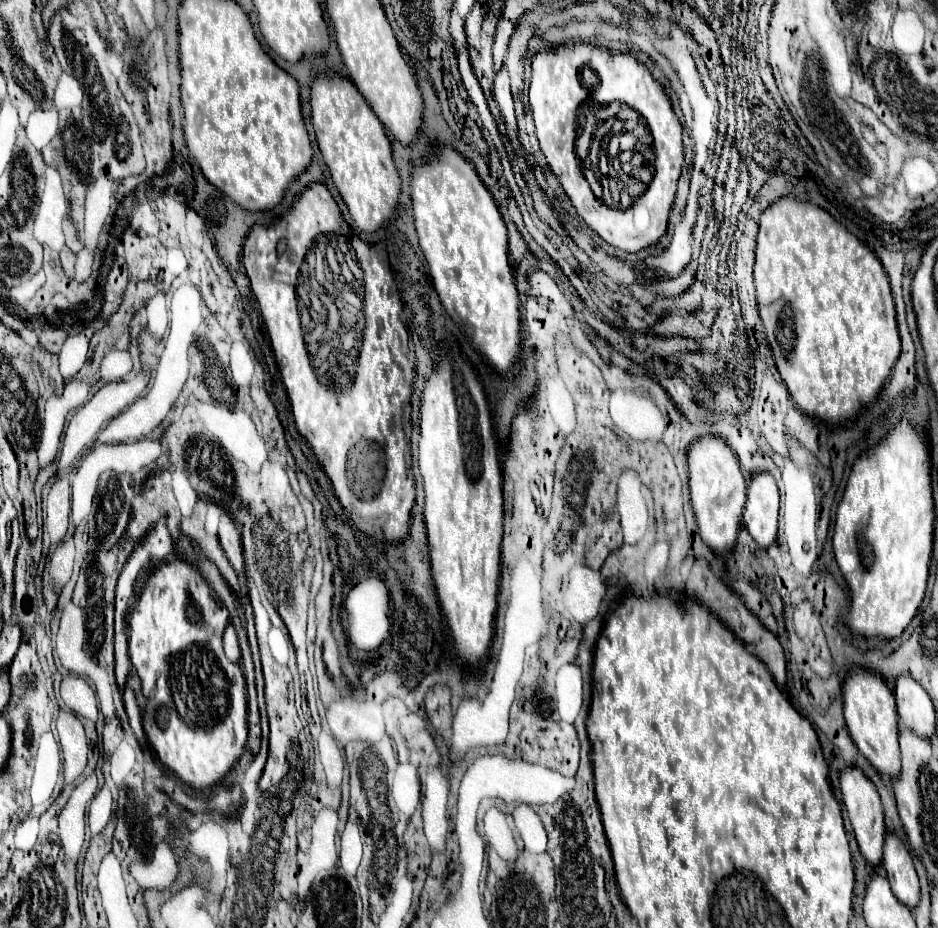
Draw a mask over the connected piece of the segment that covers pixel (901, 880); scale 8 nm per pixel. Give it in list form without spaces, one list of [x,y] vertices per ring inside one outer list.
[[[894,834],[886,836],[882,866],[886,870],[886,876],[888,876],[888,882],[890,882],[890,888],[892,888],[894,896],[904,906],[914,910],[920,902],[918,876],[916,876],[910,852],[902,844],[902,840]]]

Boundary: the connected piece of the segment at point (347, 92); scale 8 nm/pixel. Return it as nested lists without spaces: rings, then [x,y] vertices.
[[[338,74],[314,80],[310,106],[318,146],[334,186],[346,202],[356,226],[362,232],[376,232],[394,218],[400,196],[400,176],[394,168],[390,138],[382,122],[366,104],[364,96],[358,94],[356,86]]]

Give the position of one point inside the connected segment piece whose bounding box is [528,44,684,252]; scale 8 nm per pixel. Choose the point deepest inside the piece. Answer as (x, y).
(555, 93)

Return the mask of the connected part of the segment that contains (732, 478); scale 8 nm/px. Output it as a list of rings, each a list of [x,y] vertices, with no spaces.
[[[704,436],[692,444],[692,450],[688,452],[688,464],[690,464],[690,500],[702,542],[716,554],[732,552],[736,546],[738,530],[742,526],[742,510],[746,504],[744,476],[738,458],[722,438]]]

